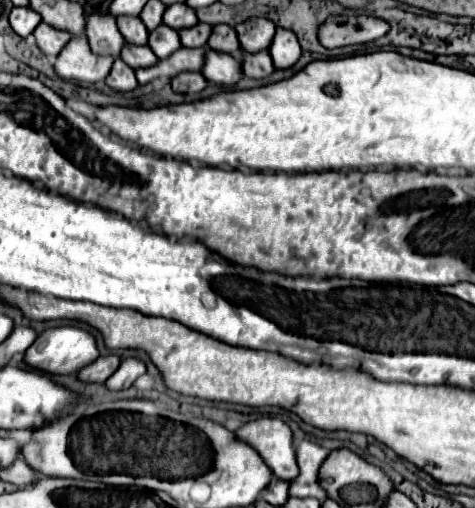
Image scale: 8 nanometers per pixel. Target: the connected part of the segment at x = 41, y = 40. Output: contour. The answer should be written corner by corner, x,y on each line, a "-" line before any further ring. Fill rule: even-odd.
44,22
34,30
36,36
36,44
38,48
48,56
48,60
54,64
56,56
62,52
62,48
70,42
70,34
62,32
62,30
54,30
52,26
46,26

